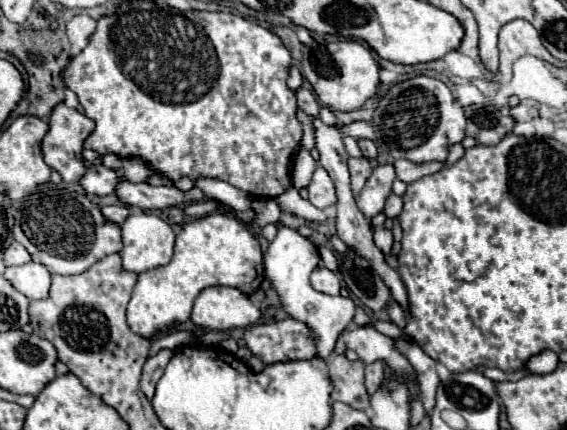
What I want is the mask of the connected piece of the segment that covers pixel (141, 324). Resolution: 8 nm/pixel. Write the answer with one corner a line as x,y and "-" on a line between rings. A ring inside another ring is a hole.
260,198
256,212
258,214
252,224
244,224
232,214
220,212
182,224
182,230
176,236
172,262
162,268
142,272
138,276
126,314
130,330
134,330
134,334
138,336
154,338
158,332
164,332
174,324
186,322
190,318
192,302
204,288
210,286
238,288
248,296
256,292
264,280
262,250
256,232
264,224
276,222
282,210
276,200

